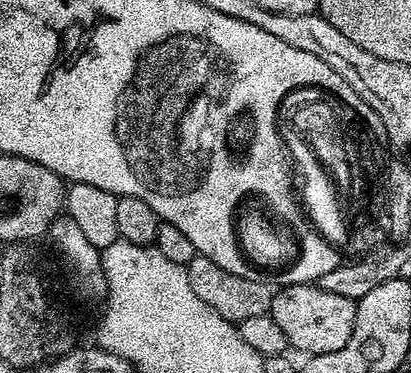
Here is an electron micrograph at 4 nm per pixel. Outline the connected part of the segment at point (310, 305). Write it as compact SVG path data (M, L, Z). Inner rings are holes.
M319 283L290 284L273 295L270 315L278 322L292 348L308 356L321 356L342 350L342 346L350 342L356 306L357 301L342 298L342 294L330 294L330 290L322 290Z

